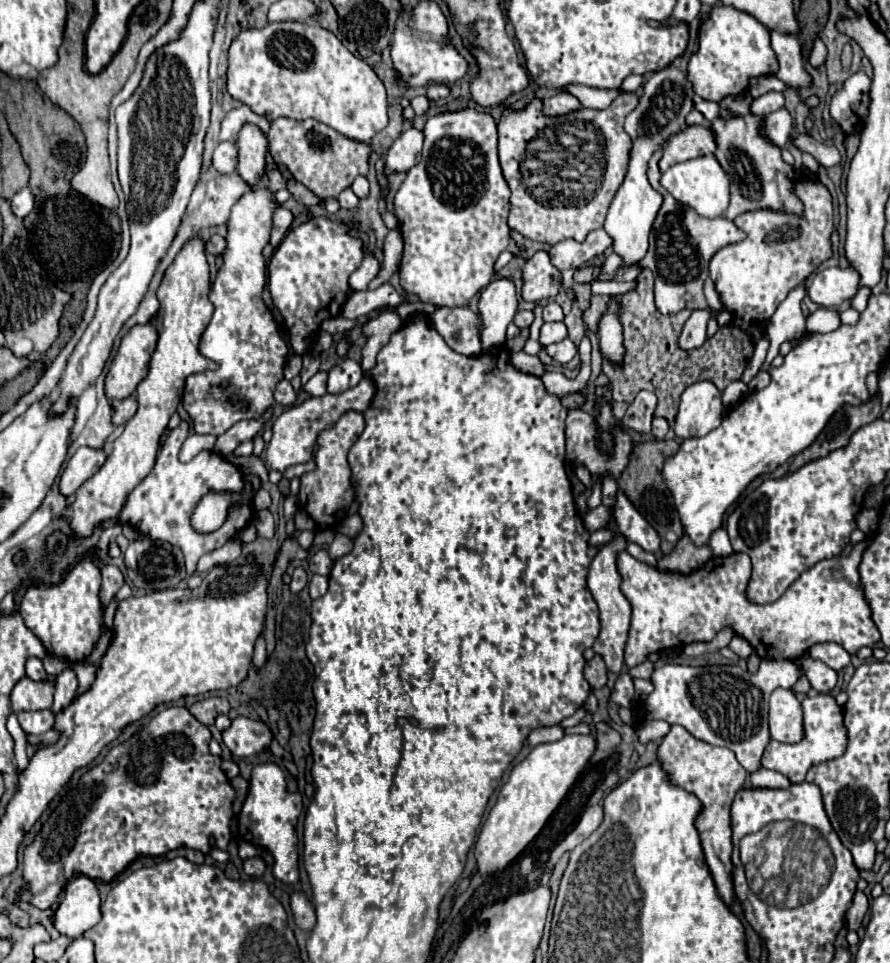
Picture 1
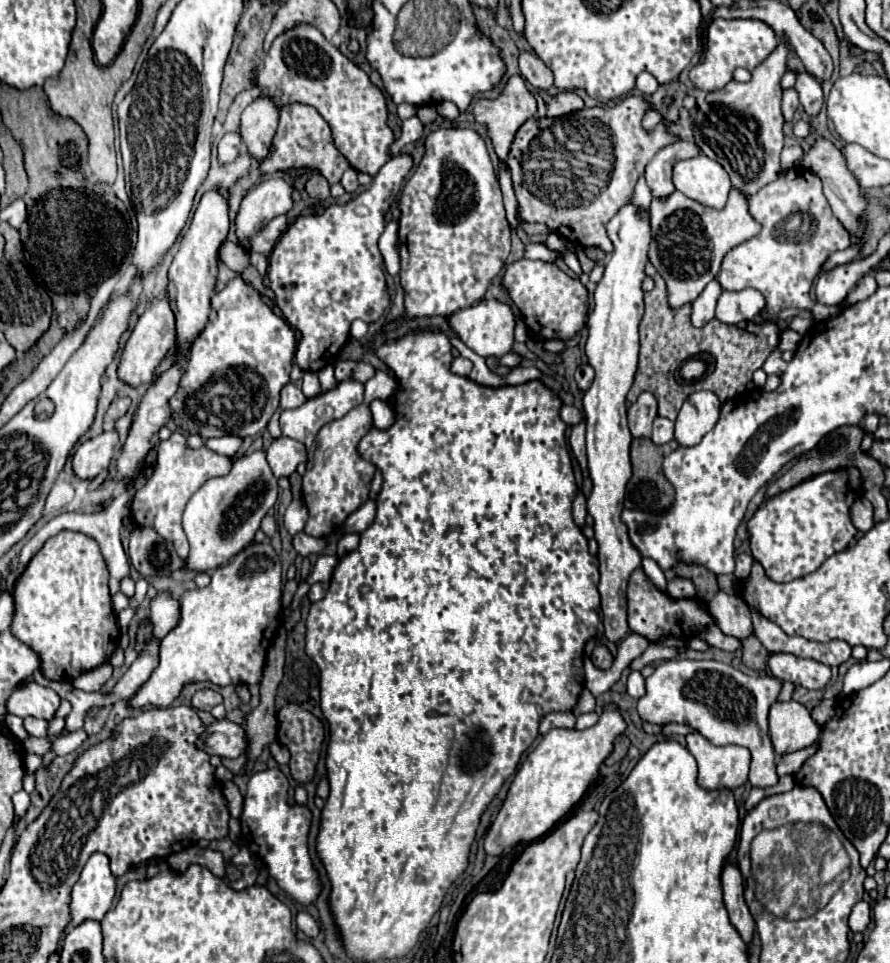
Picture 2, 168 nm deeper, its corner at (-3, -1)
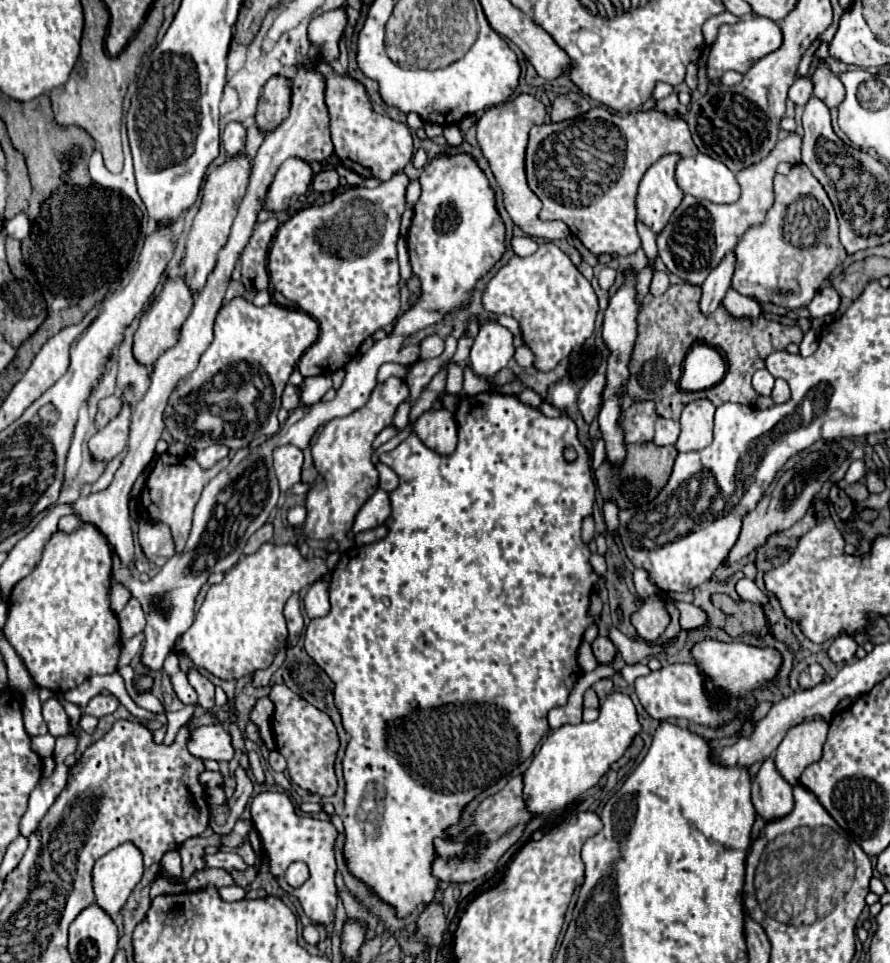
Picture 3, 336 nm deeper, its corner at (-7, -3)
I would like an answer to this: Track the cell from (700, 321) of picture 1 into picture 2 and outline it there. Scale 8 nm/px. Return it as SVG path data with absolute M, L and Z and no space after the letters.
M714 278L712 282L708 282L708 286L702 290L702 294L692 302L692 324L694 326L704 326L714 318L714 308L716 308L716 300L722 294L722 288L718 284L718 280Z

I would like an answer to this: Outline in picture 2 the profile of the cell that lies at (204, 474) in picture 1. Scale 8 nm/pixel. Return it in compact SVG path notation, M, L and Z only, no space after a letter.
M172 434L166 442L158 444L158 460L152 476L146 484L134 494L131 504L131 515L140 526L154 528L164 540L170 540L180 554L180 558L188 556L188 540L182 530L182 512L190 496L210 478L224 476L230 472L232 460L228 456L220 456L208 448L192 450L184 444L182 434Z

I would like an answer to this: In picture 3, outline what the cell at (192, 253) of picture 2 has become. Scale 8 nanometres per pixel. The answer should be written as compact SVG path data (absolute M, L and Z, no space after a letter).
M236 156L236 158L228 160L226 164L214 168L204 182L202 204L200 204L200 210L198 210L194 222L192 222L190 232L188 232L186 254L184 254L184 260L182 260L184 280L186 280L186 284L188 284L188 288L192 290L194 296L200 294L200 290L206 286L208 276L212 274L212 270L216 266L218 252L228 242L232 222L236 218L240 200L244 198L244 192L246 192L246 186L248 186L248 168L250 168L250 160L246 156Z

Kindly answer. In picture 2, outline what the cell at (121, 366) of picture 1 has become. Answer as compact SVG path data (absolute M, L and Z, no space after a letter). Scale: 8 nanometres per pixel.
M166 298L162 300L152 300L150 306L144 310L144 314L138 318L124 350L122 350L122 360L118 366L118 376L138 388L140 384L150 384L154 380L154 370L162 362L162 358L176 346L176 324L174 324L174 312L170 308L170 302Z

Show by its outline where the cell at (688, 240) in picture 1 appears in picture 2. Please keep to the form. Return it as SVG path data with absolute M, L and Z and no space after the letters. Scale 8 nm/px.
M736 188L730 190L728 204L722 210L702 206L678 190L666 200L652 200L650 226L652 242L648 258L666 280L672 308L694 302L704 286L718 274L724 254L760 232L760 224L748 214L748 196Z

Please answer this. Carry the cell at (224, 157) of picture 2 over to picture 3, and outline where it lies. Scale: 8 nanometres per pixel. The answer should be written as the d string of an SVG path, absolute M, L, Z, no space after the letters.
M230 122L224 128L222 144L224 144L224 148L226 148L226 152L228 152L230 158L238 156L244 150L244 144L246 144L246 130L244 130L244 126L236 124L236 122Z

